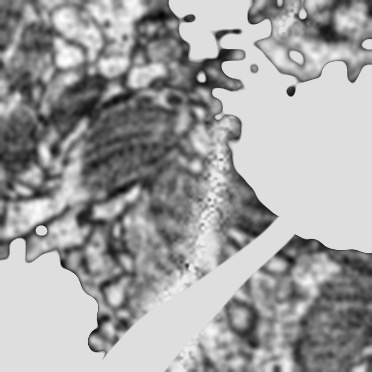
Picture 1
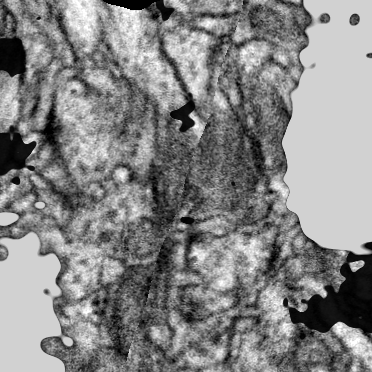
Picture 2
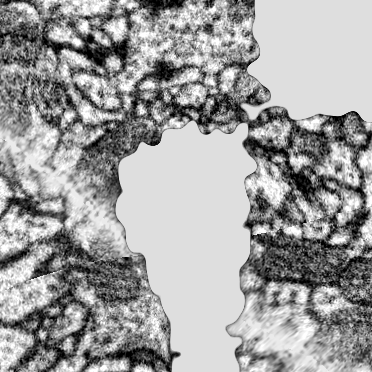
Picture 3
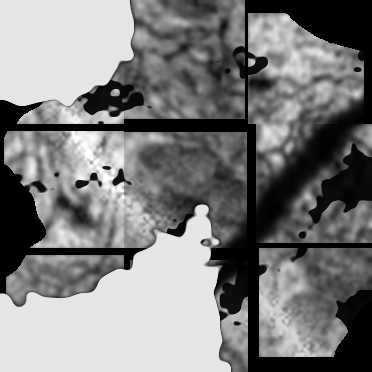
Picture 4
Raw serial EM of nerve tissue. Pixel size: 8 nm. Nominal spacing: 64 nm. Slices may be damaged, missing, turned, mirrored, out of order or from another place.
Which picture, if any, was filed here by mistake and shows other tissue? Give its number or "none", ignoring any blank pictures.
none

